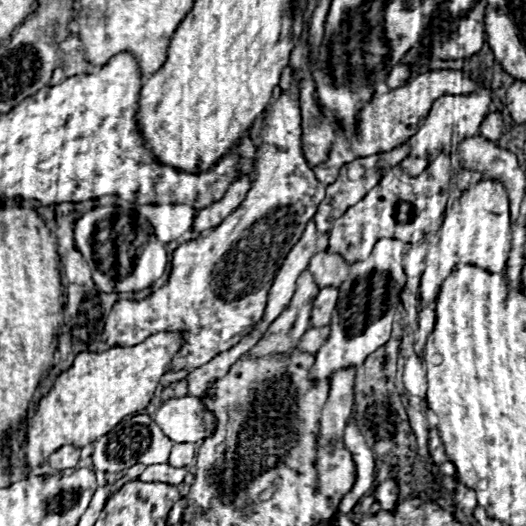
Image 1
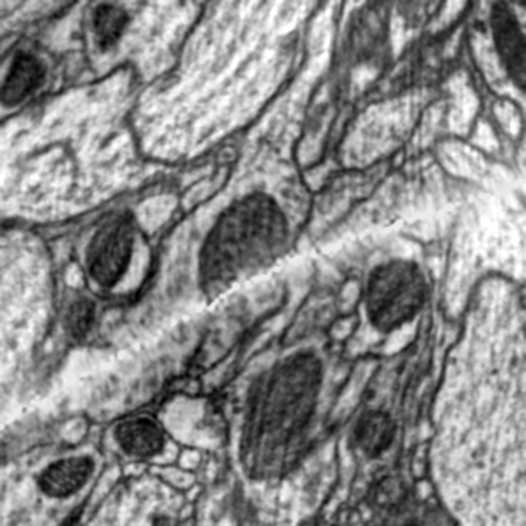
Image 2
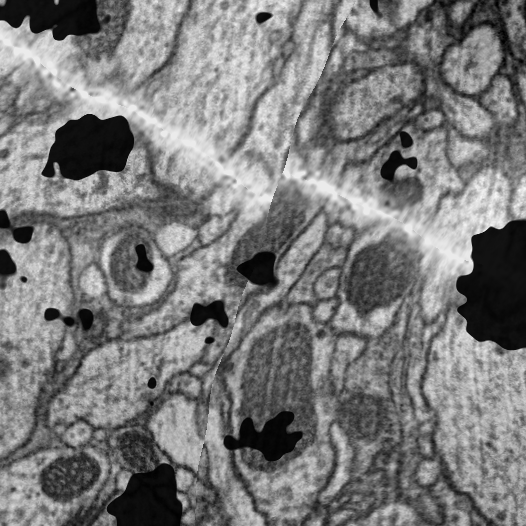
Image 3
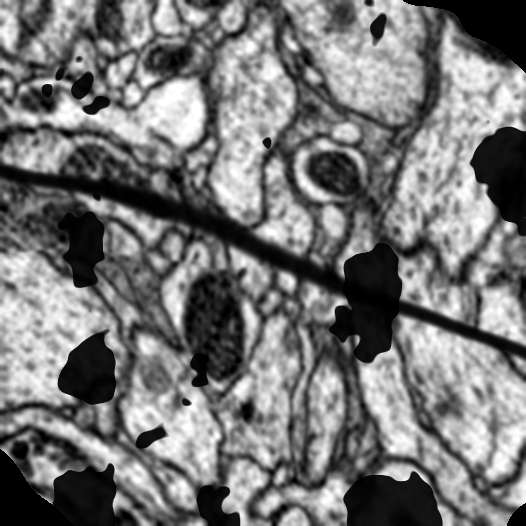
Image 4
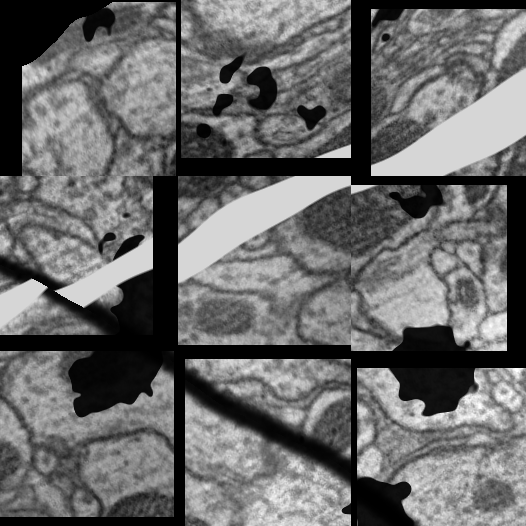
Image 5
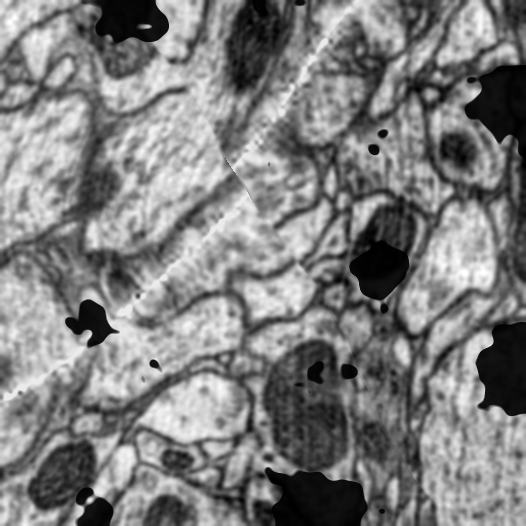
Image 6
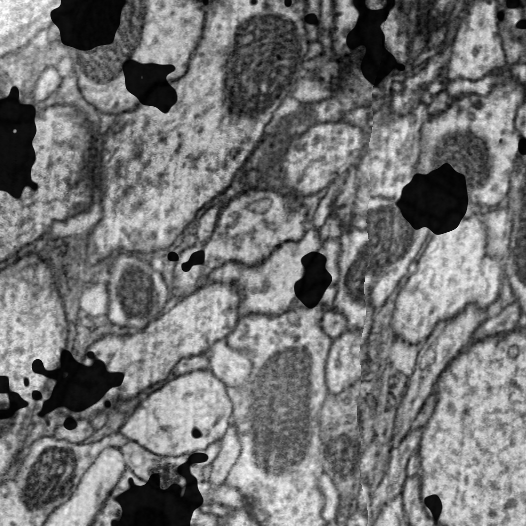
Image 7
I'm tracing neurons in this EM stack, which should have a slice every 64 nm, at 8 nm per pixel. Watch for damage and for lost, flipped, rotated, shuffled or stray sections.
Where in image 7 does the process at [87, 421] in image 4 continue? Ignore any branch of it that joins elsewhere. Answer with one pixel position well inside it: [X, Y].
[507, 321]

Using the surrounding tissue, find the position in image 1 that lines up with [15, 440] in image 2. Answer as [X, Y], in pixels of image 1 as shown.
[14, 470]

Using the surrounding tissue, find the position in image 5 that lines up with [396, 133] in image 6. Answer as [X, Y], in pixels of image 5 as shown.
[70, 199]

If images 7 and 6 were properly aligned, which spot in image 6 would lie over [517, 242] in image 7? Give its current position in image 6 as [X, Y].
[512, 237]

